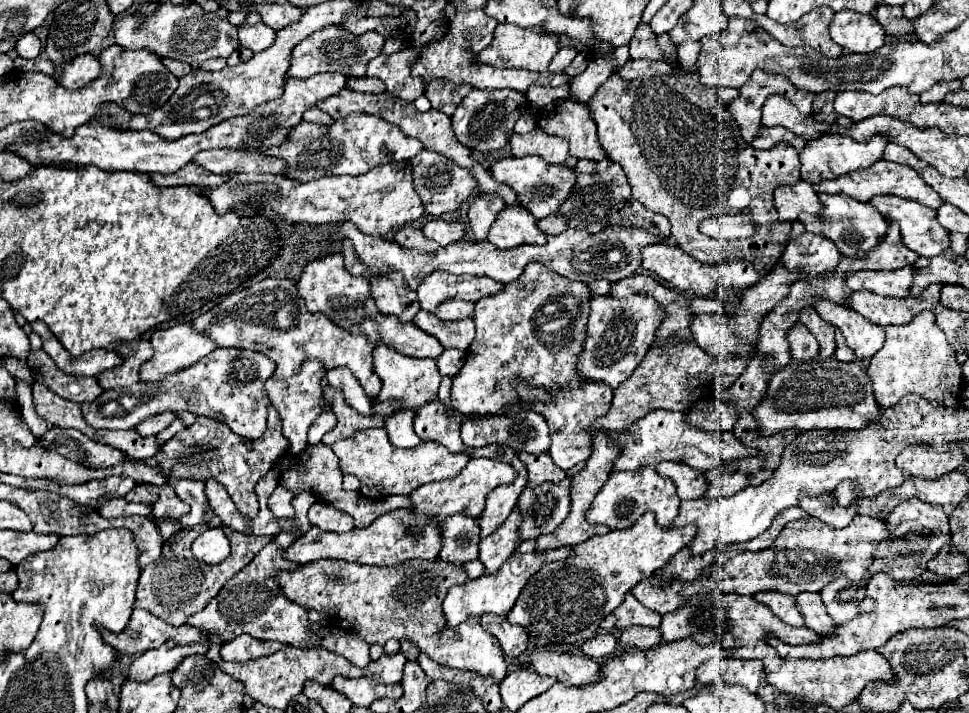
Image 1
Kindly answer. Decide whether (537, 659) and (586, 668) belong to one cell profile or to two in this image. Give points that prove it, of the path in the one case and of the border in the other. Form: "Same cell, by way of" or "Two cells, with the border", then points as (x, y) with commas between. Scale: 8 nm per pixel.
Same cell, by way of (562, 664)

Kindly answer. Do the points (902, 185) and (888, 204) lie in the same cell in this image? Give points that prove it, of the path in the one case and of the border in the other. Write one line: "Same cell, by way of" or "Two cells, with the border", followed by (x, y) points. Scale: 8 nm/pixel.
Two cells, with the border (869, 202), (876, 195), (892, 194), (904, 199), (919, 201), (922, 205), (927, 205), (929, 208), (936, 210)

